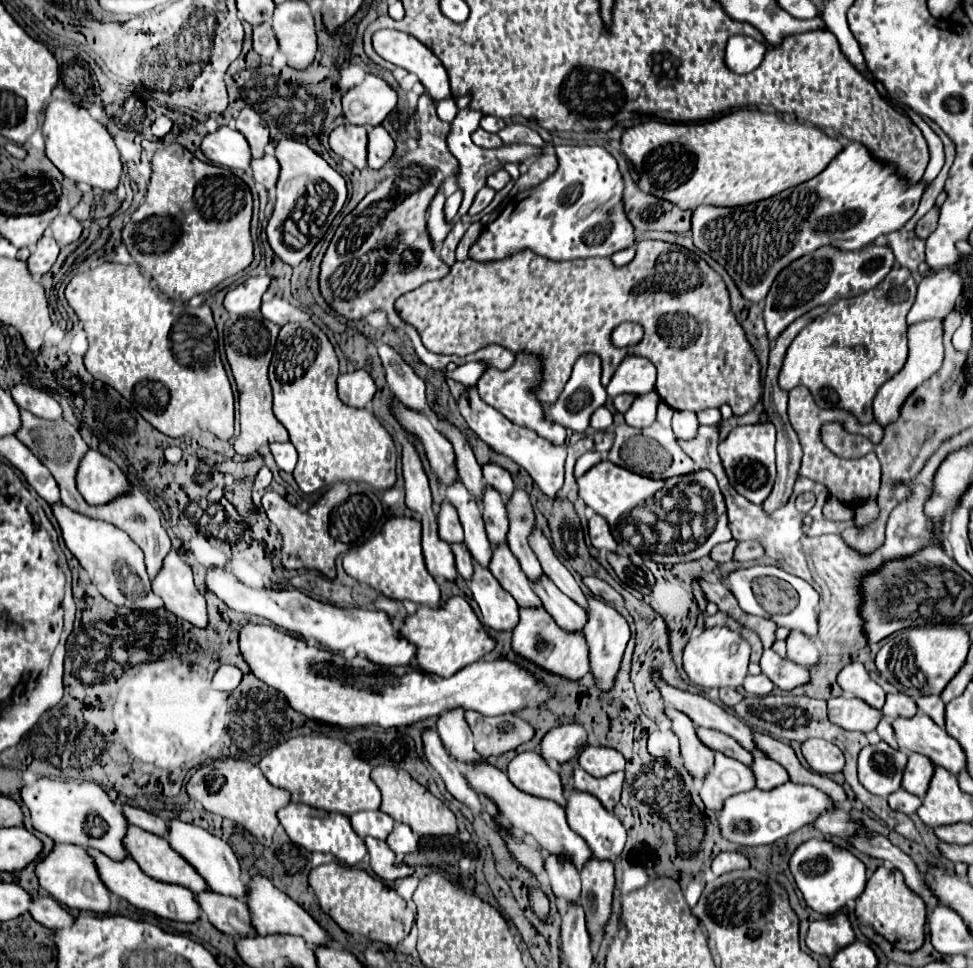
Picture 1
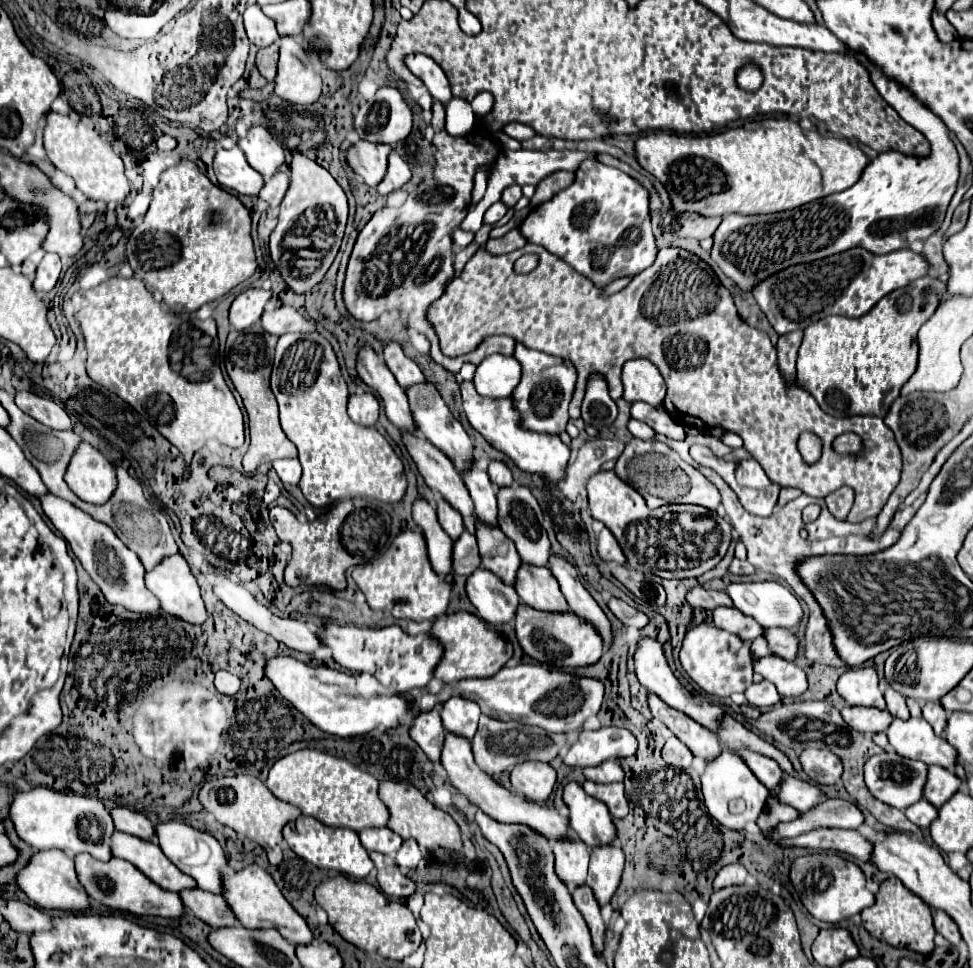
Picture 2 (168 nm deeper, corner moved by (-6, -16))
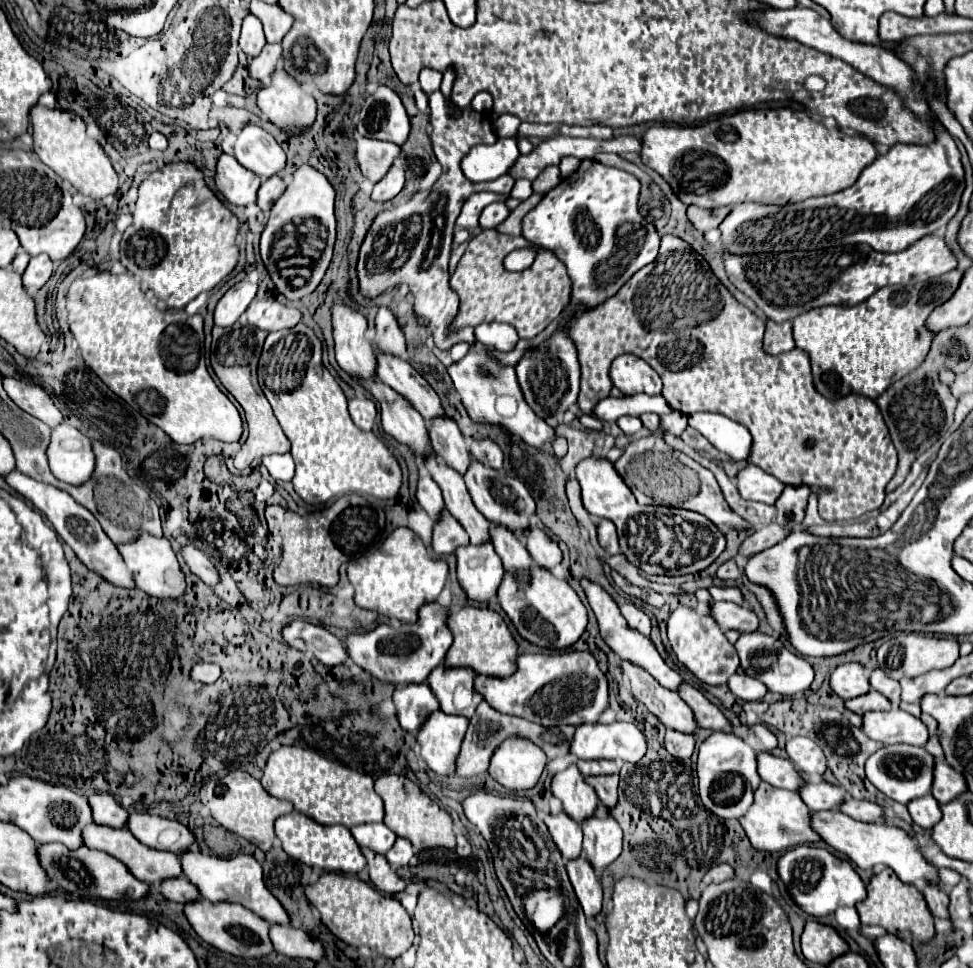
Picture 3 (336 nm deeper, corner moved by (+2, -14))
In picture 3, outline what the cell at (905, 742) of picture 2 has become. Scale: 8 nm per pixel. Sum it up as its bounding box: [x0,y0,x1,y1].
[863,708,929,746]

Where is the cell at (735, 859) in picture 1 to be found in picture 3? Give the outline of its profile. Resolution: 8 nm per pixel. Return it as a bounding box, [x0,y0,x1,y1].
[703,864,735,884]

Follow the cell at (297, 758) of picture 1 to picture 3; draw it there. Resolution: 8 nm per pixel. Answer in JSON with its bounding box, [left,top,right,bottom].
[261,746,383,828]

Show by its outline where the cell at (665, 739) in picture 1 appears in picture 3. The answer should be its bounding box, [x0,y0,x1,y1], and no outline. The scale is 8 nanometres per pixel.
[665,730,695,758]

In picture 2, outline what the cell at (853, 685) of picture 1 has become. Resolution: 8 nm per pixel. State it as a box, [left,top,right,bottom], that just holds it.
[837,668,885,708]

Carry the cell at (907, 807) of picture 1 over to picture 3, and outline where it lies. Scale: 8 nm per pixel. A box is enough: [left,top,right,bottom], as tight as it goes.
[907,794,941,828]

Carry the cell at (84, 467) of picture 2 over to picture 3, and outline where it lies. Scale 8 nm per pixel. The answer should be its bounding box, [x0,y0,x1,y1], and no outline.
[47,422,95,486]

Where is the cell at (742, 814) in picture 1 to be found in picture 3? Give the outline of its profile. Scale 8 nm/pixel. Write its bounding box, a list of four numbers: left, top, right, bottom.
[839,798,883,822]

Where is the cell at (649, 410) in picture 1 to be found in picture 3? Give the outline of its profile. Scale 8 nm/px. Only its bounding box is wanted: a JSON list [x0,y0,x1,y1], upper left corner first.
[617,416,643,436]

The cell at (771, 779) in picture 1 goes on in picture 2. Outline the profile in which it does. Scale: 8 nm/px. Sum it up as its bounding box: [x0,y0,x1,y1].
[777,776,825,812]

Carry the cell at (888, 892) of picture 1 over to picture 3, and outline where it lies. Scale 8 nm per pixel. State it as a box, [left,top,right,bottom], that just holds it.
[857,868,935,942]

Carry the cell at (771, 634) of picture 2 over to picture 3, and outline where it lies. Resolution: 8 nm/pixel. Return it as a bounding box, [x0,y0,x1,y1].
[709,602,759,634]

